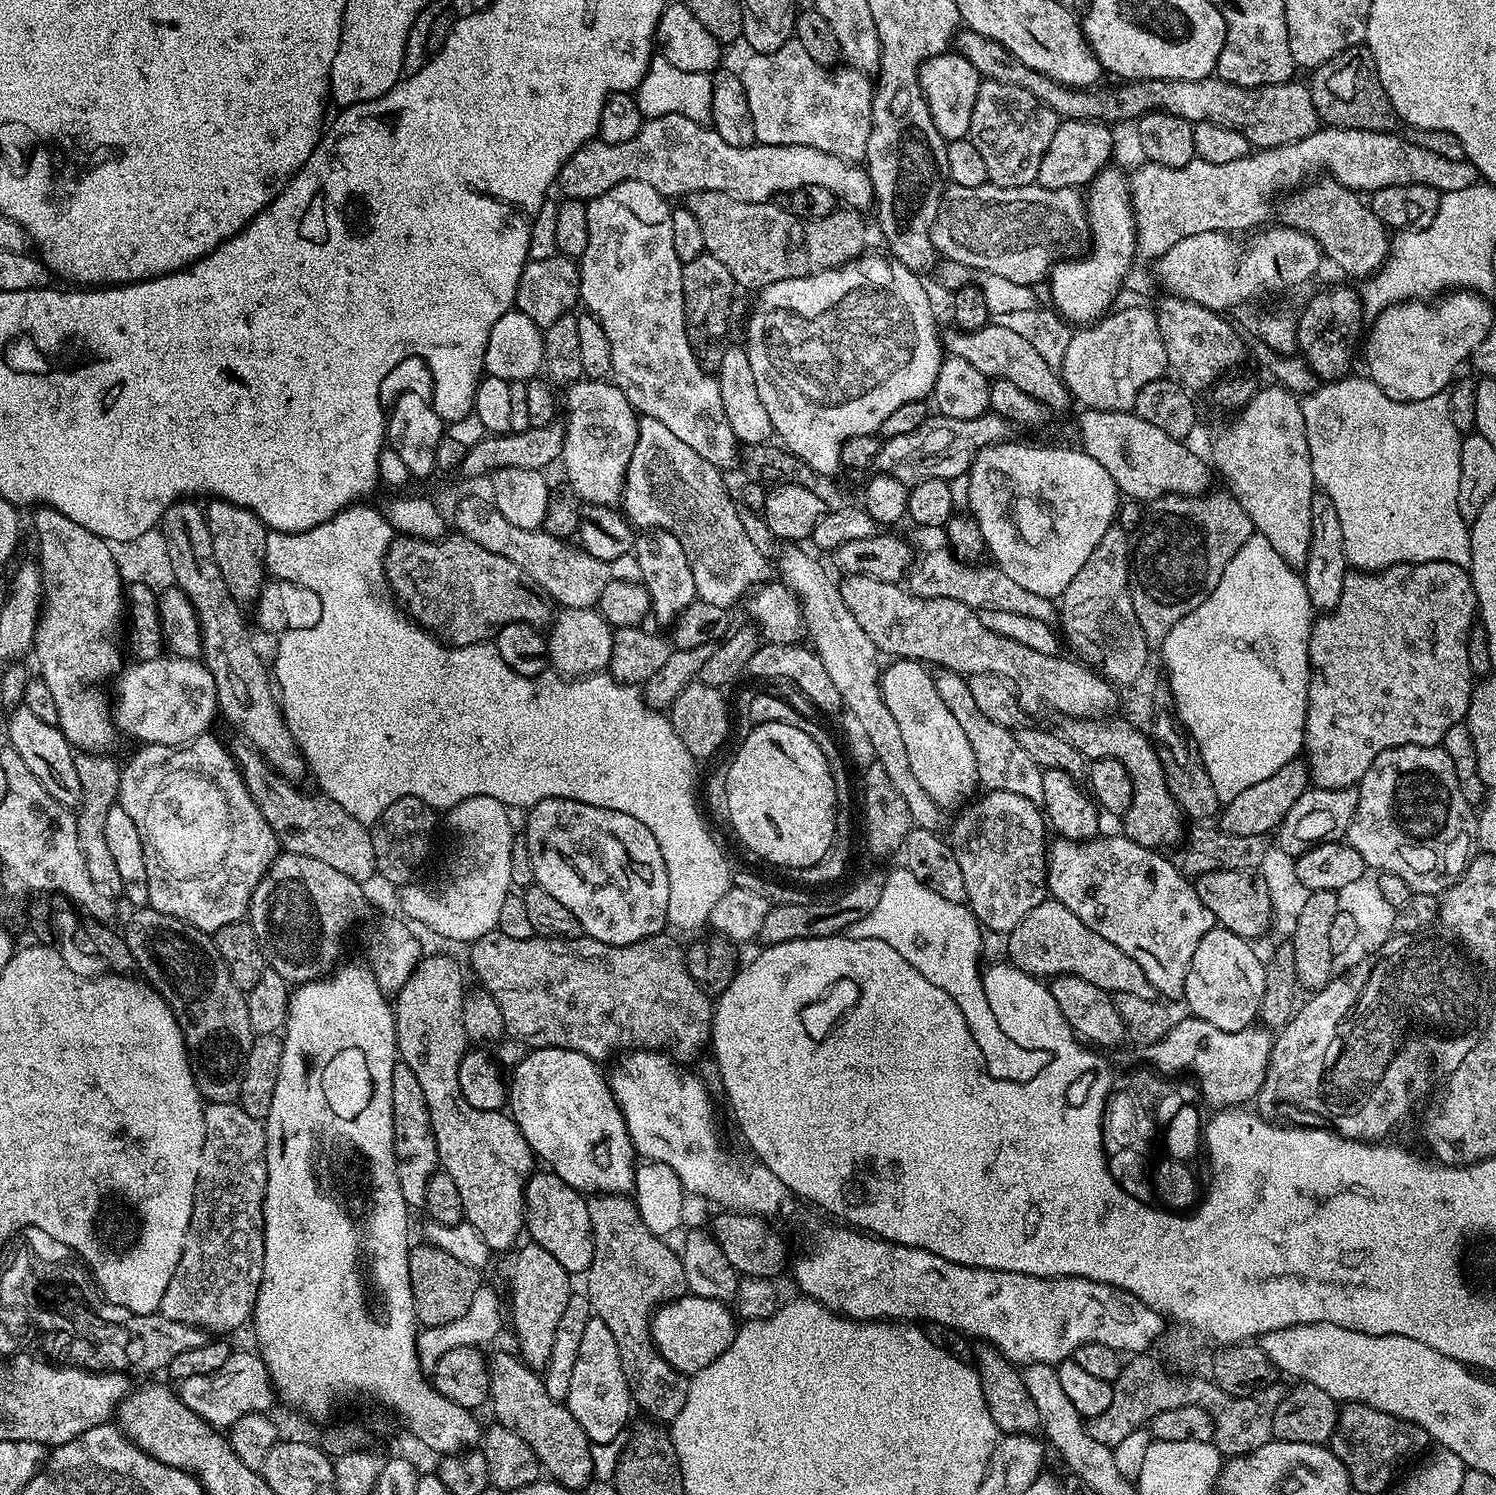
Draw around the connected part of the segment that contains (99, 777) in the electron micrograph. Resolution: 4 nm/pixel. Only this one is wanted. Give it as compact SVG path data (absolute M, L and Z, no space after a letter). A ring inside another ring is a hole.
M76 752L74 770L78 770L78 782L82 782L82 799L76 812L78 842L90 870L90 878L105 890L112 890L120 883L118 869L106 843L106 814L118 802L120 795L121 765L111 760L111 755L98 752Z

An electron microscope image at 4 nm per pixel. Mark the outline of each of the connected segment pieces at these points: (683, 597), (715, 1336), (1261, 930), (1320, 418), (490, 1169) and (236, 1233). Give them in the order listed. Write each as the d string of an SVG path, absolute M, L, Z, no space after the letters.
M661 528L644 530L635 537L634 553L641 570L641 581L648 589L651 611L665 626L675 624L677 618L697 600L694 586L694 570L690 570L690 562L686 558L686 550L682 550L682 542Z
M685 1294L656 1309L652 1318L652 1340L662 1358L666 1358L674 1370L685 1374L698 1373L710 1366L710 1362L730 1346L730 1342L734 1342L738 1320L734 1312L732 1317L731 1311L733 1309L721 1300Z
M1218 869L1202 873L1195 877L1194 887L1198 898L1202 898L1202 906L1214 914L1217 925L1238 934L1243 940L1256 942L1259 936L1269 934L1273 927L1270 894L1266 882L1255 871Z
M1349 374L1338 380L1329 380L1321 383L1319 386L1321 388L1314 389L1308 397L1303 397L1303 399L1300 400L1300 409L1302 410L1302 418L1306 422L1306 442L1310 446L1312 473L1316 479L1317 489L1319 489L1321 493L1327 494L1330 502L1334 502L1334 510L1338 510L1339 521L1342 524L1342 535L1345 538L1345 558L1347 563L1351 565L1353 569L1361 572L1378 572L1382 568L1388 568L1391 564L1425 564L1428 560L1430 562L1454 562L1458 566L1468 568L1472 562L1472 547L1470 546L1470 538L1468 537L1470 524L1469 521L1462 518L1462 514L1458 510L1458 478L1462 474L1462 458L1460 457L1462 433L1454 426L1454 418L1450 414L1450 398L1448 397L1448 392L1443 391L1434 394L1433 397L1423 398L1422 401L1391 401L1372 380L1365 378L1363 375L1361 375L1361 377L1355 376L1355 374Z
M425 955L419 966L413 970L406 986L402 986L402 990L394 996L396 1050L402 1063L414 1070L418 1086L422 1086L422 1098L426 1098L436 1153L440 1159L439 1167L446 1174L450 1174L450 1178L454 1178L458 1186L464 1220L470 1226L474 1226L478 1234L482 1234L493 1253L500 1254L507 1248L515 1249L516 1239L519 1238L520 1232L522 1236L525 1231L524 1191L528 1185L528 1178L534 1171L534 1157L532 1147L528 1145L522 1130L518 1130L507 1111L487 1112L470 1106L470 1102L466 1102L458 1086L458 1066L470 1048L470 1041L462 1022L465 995L464 972L460 969L459 962L452 956Z
M239 1103L208 1104L204 1109L204 1145L202 1146L202 1158L198 1162L198 1178L194 1190L194 1210L190 1214L190 1226L188 1237L182 1250L182 1258L170 1278L170 1286L166 1286L166 1294L162 1294L159 1315L170 1318L174 1322L186 1322L187 1324L199 1324L201 1328L212 1334L228 1334L235 1328L240 1328L252 1319L252 1311L258 1298L258 1290L262 1282L262 1270L264 1269L264 1191L268 1181L268 1167L266 1166L266 1137L264 1137L264 1125L261 1121L250 1118L246 1110L242 1110Z

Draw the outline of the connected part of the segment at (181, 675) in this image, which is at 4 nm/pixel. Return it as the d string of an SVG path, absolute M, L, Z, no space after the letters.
M158 654L153 660L137 659L135 663L132 665L129 663L114 680L114 685L116 684L114 719L116 727L121 733L126 732L128 735L134 736L140 740L138 742L141 745L183 746L191 742L195 736L205 735L211 729L208 727L218 720L214 674L210 674L203 659L191 660L182 656Z

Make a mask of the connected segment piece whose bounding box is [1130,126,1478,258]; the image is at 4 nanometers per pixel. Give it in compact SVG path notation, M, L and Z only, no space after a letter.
M1321 126L1321 127L1319 127L1319 128L1317 128L1317 129L1316 129L1316 132L1315 132L1315 133L1314 133L1314 134L1310 134L1310 135L1309 135L1309 136L1307 136L1307 137L1306 137L1306 138L1302 138L1302 139L1301 139L1301 140L1295 140L1295 142L1293 142L1293 143L1292 143L1292 144L1283 144L1283 145L1282 145L1282 146L1278 146L1278 147L1277 147L1277 148L1265 148L1265 149L1263 149L1263 150L1256 150L1256 151L1253 151L1253 152L1252 152L1252 153L1251 153L1251 154L1250 154L1250 155L1249 155L1249 156L1247 156L1247 157L1246 157L1246 158L1238 158L1238 162L1222 162L1222 163L1221 163L1221 164L1219 164L1219 163L1218 163L1218 162L1206 162L1206 161L1205 161L1205 160L1197 160L1197 159L1194 159L1194 160L1192 160L1192 161L1190 161L1190 163L1189 163L1189 164L1187 164L1187 165L1186 165L1186 166L1182 166L1182 167L1181 167L1181 168L1171 168L1171 167L1170 167L1170 166L1158 166L1158 165L1157 165L1157 164L1150 164L1150 163L1147 163L1147 162L1144 162L1144 163L1141 163L1141 165L1142 165L1142 166L1141 166L1141 168L1140 168L1140 169L1138 169L1138 170L1137 170L1137 172L1136 172L1136 173L1134 173L1134 174L1133 174L1133 173L1131 173L1131 176L1130 176L1130 191L1131 191L1131 193L1132 193L1132 213L1133 213L1133 214L1134 214L1134 218L1135 218L1135 219L1136 219L1136 250L1137 250L1137 253L1139 253L1139 255L1140 255L1140 256L1141 256L1141 257L1143 257L1143 256L1149 256L1149 258L1155 258L1155 257L1157 257L1157 256L1161 256L1161 255L1162 255L1162 254L1166 254L1166 250L1170 250L1170 246L1174 246L1174 242L1182 242L1182 238L1190 238L1190 234L1206 234L1206 233L1207 233L1207 232L1227 232L1227 233L1229 233L1229 234L1244 234L1244 233L1247 233L1247 232L1244 232L1244 231L1246 231L1246 230L1247 230L1247 228L1252 228L1252 227L1253 227L1253 228L1252 228L1252 229L1255 229L1255 228L1256 228L1256 227L1257 227L1257 226L1260 226L1260 225L1263 225L1263 224L1264 224L1264 223L1265 223L1265 221L1264 221L1264 222L1263 222L1263 220L1264 220L1264 219L1266 219L1266 218L1267 218L1267 216L1268 216L1268 215L1270 215L1270 214L1271 214L1271 212L1272 212L1272 215L1273 215L1273 212L1274 212L1274 201L1275 201L1275 200L1276 200L1276 199L1277 199L1277 196L1276 196L1276 194L1277 194L1277 193L1278 193L1278 192L1279 192L1279 191L1281 191L1281 192L1280 192L1280 193L1282 193L1282 194L1284 194L1284 193L1287 193L1287 192L1288 192L1288 191L1289 191L1289 190L1290 190L1290 189L1293 189L1293 188L1294 188L1294 187L1295 187L1295 186L1296 186L1296 185L1299 185L1299 184L1300 184L1300 183L1301 183L1301 182L1302 182L1302 181L1303 181L1303 180L1304 180L1304 179L1305 179L1305 178L1308 178L1308 177L1311 177L1311 176L1312 176L1312 175L1313 175L1313 174L1316 174L1316 173L1312 173L1312 174L1311 174L1311 172L1316 172L1316 171L1318 171L1318 170L1319 170L1319 168L1325 168L1325 170L1326 170L1326 171L1328 171L1328 172L1325 172L1325 173L1328 173L1328 174L1330 174L1330 176L1331 176L1331 179L1334 179L1334 180L1336 180L1336 181L1337 181L1337 182L1338 182L1338 183L1340 183L1340 184L1341 184L1341 185L1342 185L1342 186L1344 186L1344 187L1346 187L1346 188L1351 188L1351 189L1352 189L1352 191L1353 191L1353 192L1355 192L1355 193L1357 193L1357 194L1371 194L1371 193L1373 193L1373 192L1377 192L1377 191L1378 191L1378 190L1382 190L1382 189L1383 189L1383 188L1385 188L1385 187L1386 187L1386 186L1406 186L1406 185L1407 185L1407 184L1425 184L1425 185L1426 185L1426 186L1430 186L1430 187L1431 187L1431 188L1437 188L1437 189L1438 189L1438 191L1440 191L1440 193L1441 193L1441 194L1443 194L1443 193L1446 193L1446 192L1453 192L1453 191L1454 191L1454 190L1464 190L1464 189L1465 189L1465 188L1466 188L1466 186L1474 186L1474 185L1475 185L1475 184L1477 184L1477 183L1478 183L1478 173L1477 173L1477 171L1476 171L1476 167L1475 167L1475 166L1474 166L1474 165L1473 165L1473 164L1469 164L1469 163L1468 163L1468 161L1467 161L1467 159L1463 159L1463 160L1451 160L1451 159L1450 159L1450 158L1442 158L1442 157L1441 157L1441 156L1439 156L1439 154L1434 154L1434 153L1433 153L1433 151L1431 151L1431 150L1426 150L1426 149L1424 149L1424 148L1423 148L1423 146L1418 146L1418 145L1417 145L1417 144L1415 144L1415 143L1414 143L1414 142L1410 142L1410 141L1409 141L1409 140L1408 140L1408 139L1406 139L1406 138L1405 138L1405 137L1404 137L1404 136L1403 136L1403 135L1401 135L1401 136L1396 136L1396 135L1397 135L1397 133L1396 133L1396 132L1395 132L1395 131L1391 131L1391 132L1375 132L1375 131L1374 131L1374 130L1354 130L1354 129L1353 129L1353 128L1333 128L1333 127L1331 127L1331 126Z

